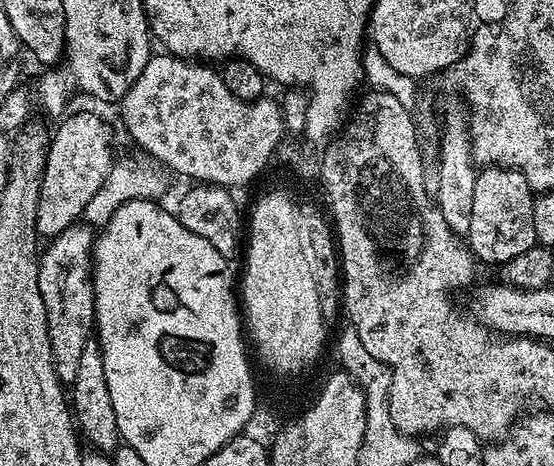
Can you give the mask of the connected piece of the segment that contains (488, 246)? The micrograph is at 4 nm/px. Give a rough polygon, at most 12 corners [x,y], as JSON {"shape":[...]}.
{"shape":[[514,167],[477,172],[465,240],[501,265],[538,243],[535,192]]}

